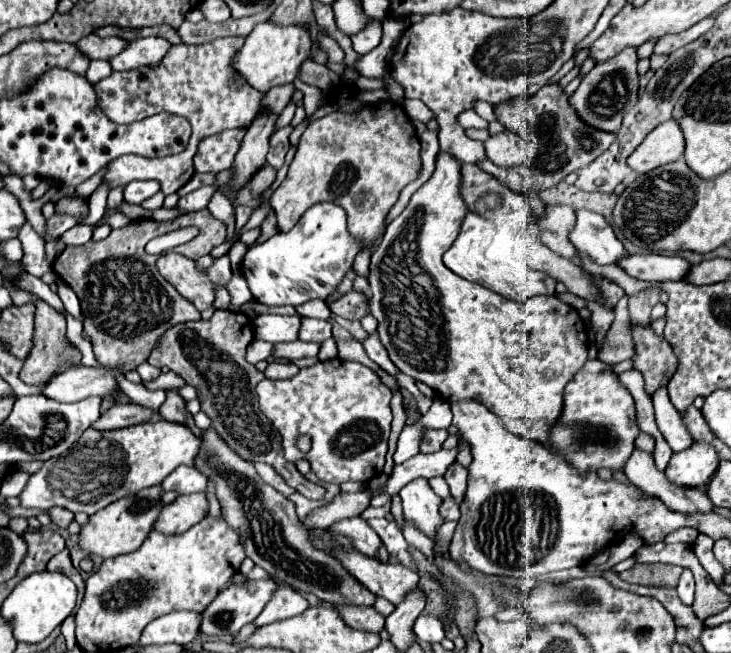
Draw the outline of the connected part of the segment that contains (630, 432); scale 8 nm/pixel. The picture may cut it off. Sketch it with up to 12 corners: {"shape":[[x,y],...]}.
{"shape":[[588,360],[564,394],[554,454],[622,470],[640,432],[630,392]]}

